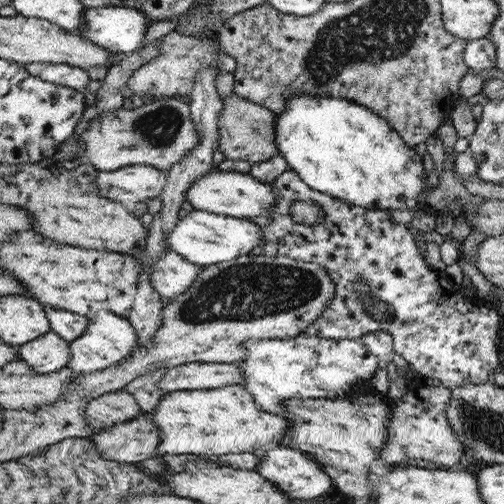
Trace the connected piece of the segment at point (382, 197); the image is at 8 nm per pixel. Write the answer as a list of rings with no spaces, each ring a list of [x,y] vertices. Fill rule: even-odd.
[[[293,94],[286,101],[284,111],[277,114],[274,132],[277,133],[280,155],[310,188],[364,208],[390,209],[390,212],[398,209],[415,212],[424,208],[425,212],[437,216],[438,212],[426,205],[428,191],[432,188],[426,186],[427,175],[424,173],[422,158],[382,116],[378,116],[366,105],[345,98],[316,98],[306,94]]]

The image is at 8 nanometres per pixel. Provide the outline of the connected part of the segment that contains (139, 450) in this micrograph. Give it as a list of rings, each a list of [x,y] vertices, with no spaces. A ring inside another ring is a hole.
[[[140,414],[136,418],[114,424],[111,428],[99,429],[90,437],[97,454],[105,457],[106,460],[116,460],[118,462],[138,463],[156,456],[159,433],[152,420],[146,414]]]

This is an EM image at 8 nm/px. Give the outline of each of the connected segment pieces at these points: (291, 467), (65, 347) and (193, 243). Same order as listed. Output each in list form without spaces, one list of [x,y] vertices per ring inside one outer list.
[[[276,446],[268,451],[258,463],[255,471],[266,480],[270,480],[280,493],[288,495],[294,500],[312,500],[312,498],[329,494],[334,489],[332,478],[316,462],[312,461],[305,453],[288,448],[288,446]]]
[[[53,330],[17,346],[18,360],[26,362],[38,373],[50,374],[70,364],[70,342]]]
[[[194,209],[186,216],[180,217],[167,234],[166,242],[170,246],[170,251],[177,252],[192,264],[202,267],[253,254],[258,248],[258,243],[264,241],[259,226],[248,219]]]

